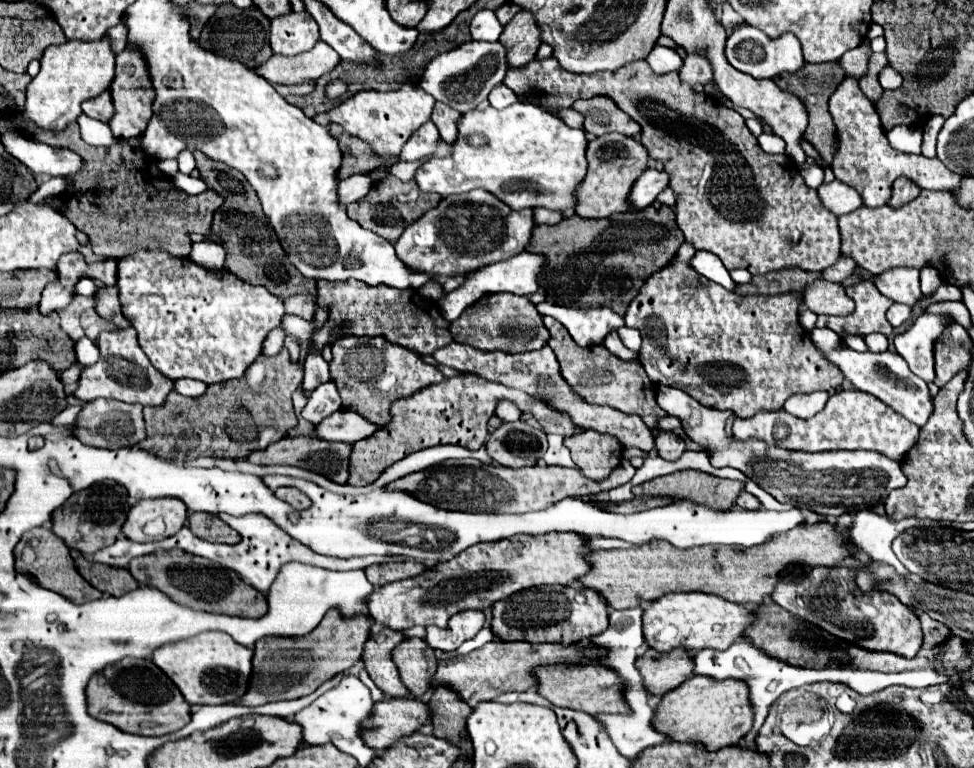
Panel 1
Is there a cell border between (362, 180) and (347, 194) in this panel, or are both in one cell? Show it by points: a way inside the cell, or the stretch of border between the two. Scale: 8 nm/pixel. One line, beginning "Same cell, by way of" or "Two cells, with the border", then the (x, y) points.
Same cell, by way of (352, 185)

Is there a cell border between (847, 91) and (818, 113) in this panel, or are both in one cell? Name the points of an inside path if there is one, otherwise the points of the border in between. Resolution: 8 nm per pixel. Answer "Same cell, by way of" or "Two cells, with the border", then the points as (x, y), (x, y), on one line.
Two cells, with the border (832, 165), (836, 151), (838, 151), (839, 140), (834, 119), (829, 111), (829, 99), (844, 81), (845, 77)

